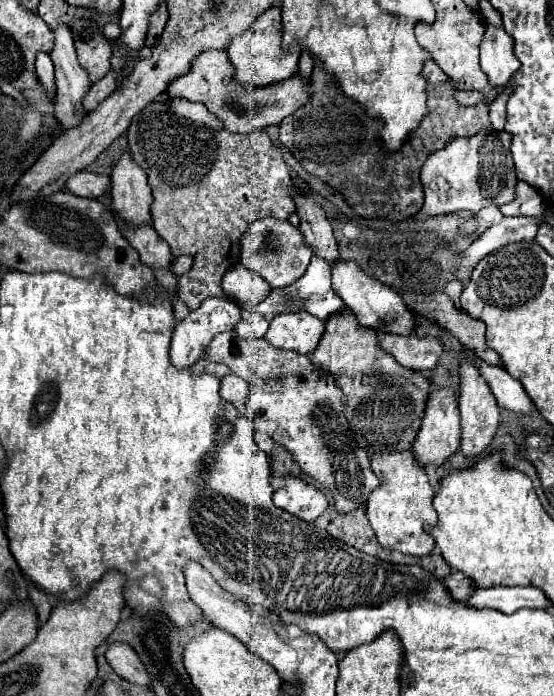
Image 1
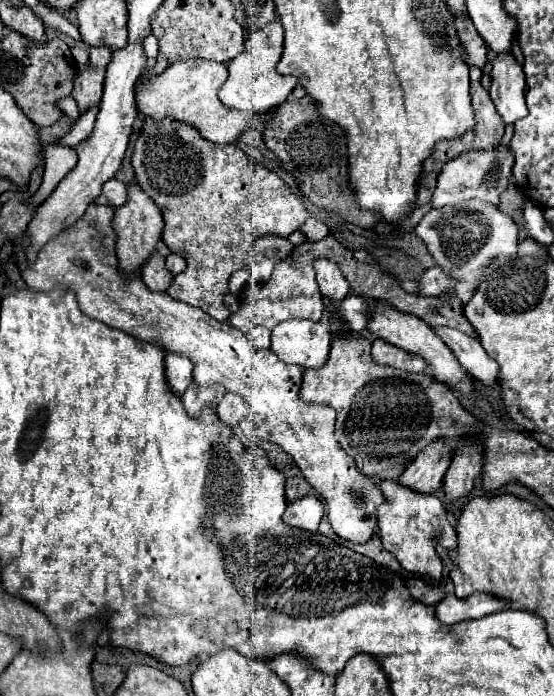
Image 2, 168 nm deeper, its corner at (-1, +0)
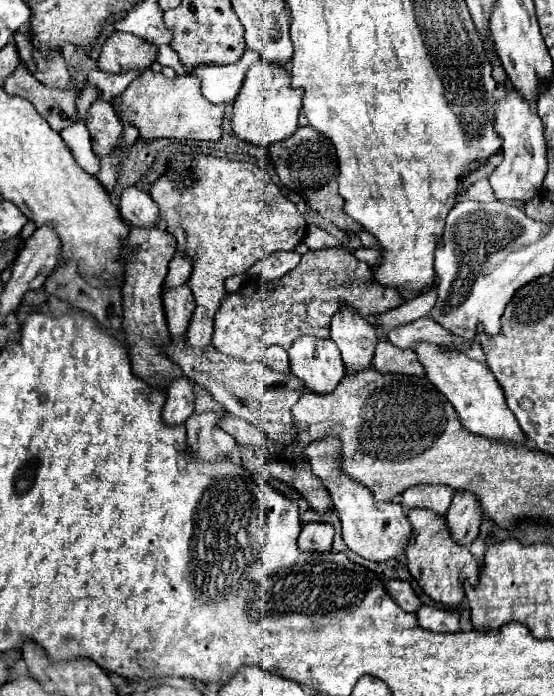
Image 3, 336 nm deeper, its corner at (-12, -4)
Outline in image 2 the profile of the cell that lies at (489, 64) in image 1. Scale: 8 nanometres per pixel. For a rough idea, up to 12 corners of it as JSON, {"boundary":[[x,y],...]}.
{"boundary":[[513,55],[491,59],[491,99],[505,125],[527,117]]}

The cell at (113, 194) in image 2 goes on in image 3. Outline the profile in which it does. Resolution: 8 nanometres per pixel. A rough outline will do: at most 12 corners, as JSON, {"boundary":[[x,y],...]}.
{"boundary":[[138,187],[116,199],[124,221],[134,227],[158,225],[158,205]]}

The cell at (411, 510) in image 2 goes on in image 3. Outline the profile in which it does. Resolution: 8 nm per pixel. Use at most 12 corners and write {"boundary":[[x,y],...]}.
{"boundary":[[408,511],[406,565],[446,607],[478,583],[478,561],[434,511]]}

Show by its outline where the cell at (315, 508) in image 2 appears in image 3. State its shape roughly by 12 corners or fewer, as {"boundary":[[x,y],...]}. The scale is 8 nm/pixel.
{"boundary":[[312,521],[302,527],[298,545],[330,551],[334,527]]}

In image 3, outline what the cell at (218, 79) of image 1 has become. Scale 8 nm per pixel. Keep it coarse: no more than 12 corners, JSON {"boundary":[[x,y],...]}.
{"boundary":[[146,69],[120,117],[142,139],[220,141],[226,103]]}

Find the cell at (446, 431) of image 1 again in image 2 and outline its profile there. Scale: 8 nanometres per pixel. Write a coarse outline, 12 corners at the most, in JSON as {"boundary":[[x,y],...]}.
{"boundary":[[431,443],[397,481],[417,493],[441,489],[451,451]]}

